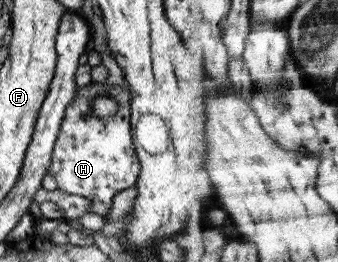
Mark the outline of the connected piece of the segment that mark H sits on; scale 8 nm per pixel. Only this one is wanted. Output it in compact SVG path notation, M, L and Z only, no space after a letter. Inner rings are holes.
M93 86L87 94L74 96L68 108L64 111L54 146L52 147L50 164L47 174L54 178L58 190L82 196L90 202L100 202L104 206L110 206L112 196L130 186L135 186L135 180L139 173L139 162L136 158L129 129L129 92L127 88L114 88L113 86ZM111 96L117 102L117 111L109 117L101 119L91 109L94 97Z

